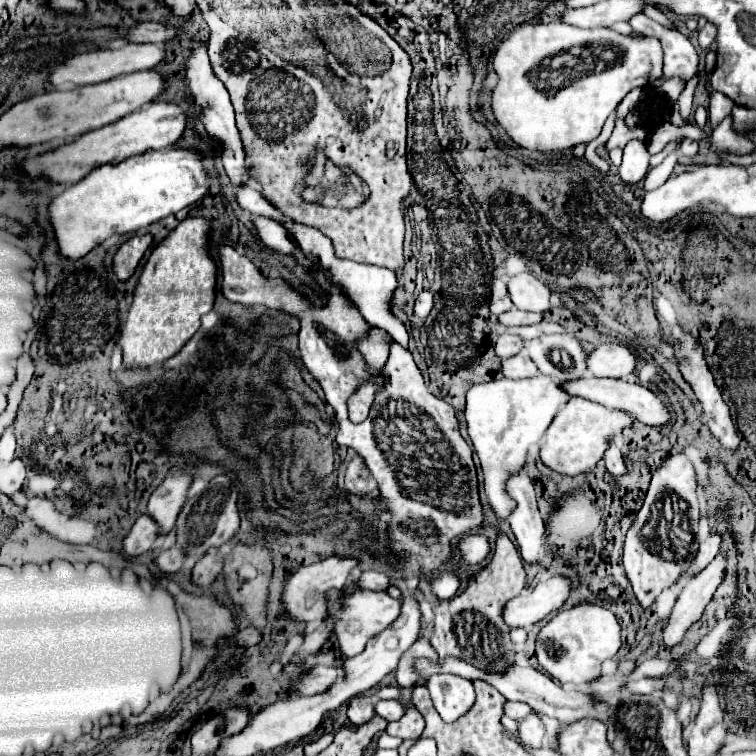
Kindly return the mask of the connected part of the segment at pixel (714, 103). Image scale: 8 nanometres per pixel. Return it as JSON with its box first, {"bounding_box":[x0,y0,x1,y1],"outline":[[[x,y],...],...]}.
{"bounding_box":[708,90,734,130],"outline":[[[712,90],[712,98],[710,98],[710,108],[708,108],[708,122],[710,122],[710,128],[714,130],[718,126],[718,122],[730,114],[734,102],[718,92]]]}

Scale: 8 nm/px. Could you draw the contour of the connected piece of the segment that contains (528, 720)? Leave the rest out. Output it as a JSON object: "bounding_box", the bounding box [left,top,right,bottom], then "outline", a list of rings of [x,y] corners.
{"bounding_box":[518,714,544,748],"outline":[[[528,714],[518,722],[518,734],[520,734],[520,740],[526,744],[526,746],[532,746],[532,748],[540,748],[542,746],[542,734],[544,734],[544,726],[540,722],[540,718],[536,714]]]}

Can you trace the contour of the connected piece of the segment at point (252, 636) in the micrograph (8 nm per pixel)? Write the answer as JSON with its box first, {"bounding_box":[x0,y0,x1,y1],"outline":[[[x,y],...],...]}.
{"bounding_box":[234,628,260,648],"outline":[[[244,628],[234,634],[234,644],[240,648],[248,648],[258,642],[260,642],[260,630],[254,630],[254,628]]]}

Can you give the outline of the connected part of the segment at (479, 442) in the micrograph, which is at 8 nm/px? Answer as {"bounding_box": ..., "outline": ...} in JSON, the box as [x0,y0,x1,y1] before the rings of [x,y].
{"bounding_box":[464,374,568,520],"outline":[[[542,374],[524,380],[508,380],[508,378],[490,380],[484,384],[474,384],[466,392],[464,416],[468,424],[468,436],[474,444],[474,450],[484,470],[488,504],[494,508],[500,520],[508,518],[508,514],[514,508],[514,502],[504,492],[508,476],[524,466],[528,448],[544,436],[558,408],[566,400],[568,394],[560,386],[556,386],[556,382],[550,376]]]}

